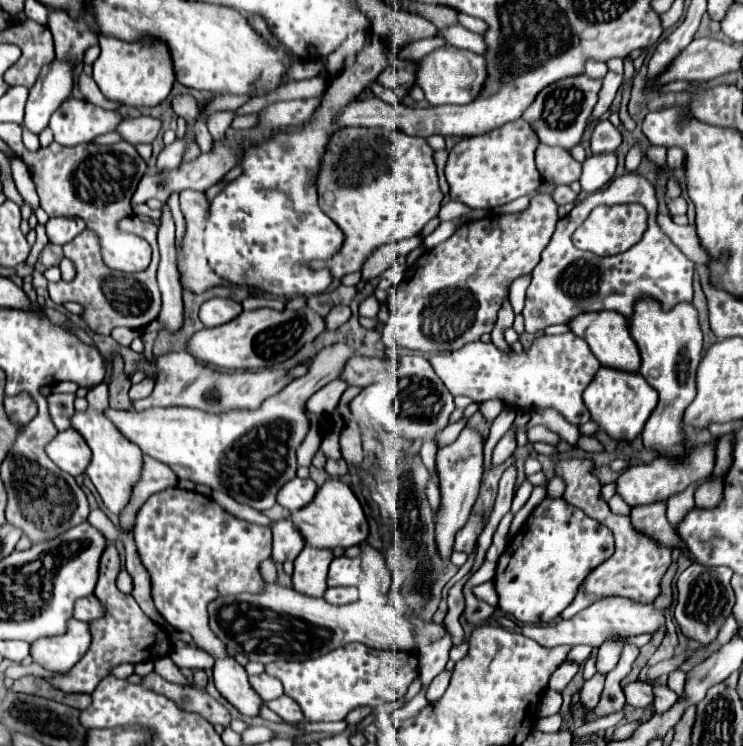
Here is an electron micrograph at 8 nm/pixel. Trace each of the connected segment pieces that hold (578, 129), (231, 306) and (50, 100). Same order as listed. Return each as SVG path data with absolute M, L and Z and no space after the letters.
M587 74L557 80L539 92L535 102L523 112L523 120L527 120L531 124L531 128L535 130L535 134L539 136L541 142L545 142L549 146L559 146L559 148L571 150L575 144L581 142L587 120L599 100L601 86L603 86L601 78L593 80Z
M211 298L207 302L201 304L199 310L199 318L205 326L221 326L231 322L233 318L237 318L243 312L241 304L229 298Z
M53 60L43 68L39 80L29 90L25 106L23 128L39 134L49 124L49 116L69 98L73 88L73 68L67 68L63 60Z

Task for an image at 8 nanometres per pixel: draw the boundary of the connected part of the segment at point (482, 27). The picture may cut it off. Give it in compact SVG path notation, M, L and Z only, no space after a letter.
M459 14L459 24L465 26L467 30L471 30L471 32L477 32L477 34L485 34L487 32L487 24L481 18Z

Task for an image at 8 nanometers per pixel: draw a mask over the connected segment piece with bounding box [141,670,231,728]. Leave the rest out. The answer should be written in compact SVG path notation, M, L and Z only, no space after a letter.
M203 670L194 672L193 684L189 684L189 686L169 682L169 680L161 678L157 672L143 676L141 686L155 694L163 694L163 696L171 698L181 710L195 712L195 714L203 716L207 722L211 722L213 726L221 724L223 728L229 728L229 724L231 724L229 710L221 702L217 702L213 696L207 694L207 690L205 690L207 674Z

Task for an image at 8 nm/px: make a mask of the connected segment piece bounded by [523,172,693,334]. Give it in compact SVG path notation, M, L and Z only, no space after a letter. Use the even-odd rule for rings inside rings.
M635 172L613 178L603 190L581 198L581 202L565 218L559 218L551 242L541 252L541 262L531 272L533 278L527 288L527 298L523 308L525 332L541 334L547 326L567 324L579 314L601 312L601 310L613 310L623 314L627 320L631 320L635 312L635 304L643 300L643 296L657 300L663 310L671 310L675 304L691 302L693 262L659 230L655 216L657 216L655 188ZM627 202L637 202L645 206L649 214L649 228L639 244L635 244L627 252L607 256L607 258L575 248L571 236L595 206L601 204L613 206L613 204L627 204Z

